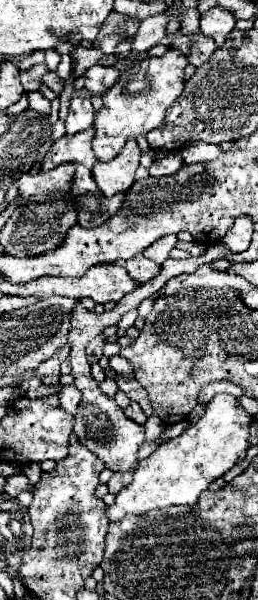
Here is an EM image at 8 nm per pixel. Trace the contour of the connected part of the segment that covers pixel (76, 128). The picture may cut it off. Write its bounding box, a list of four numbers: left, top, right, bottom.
[66,97,94,135]

